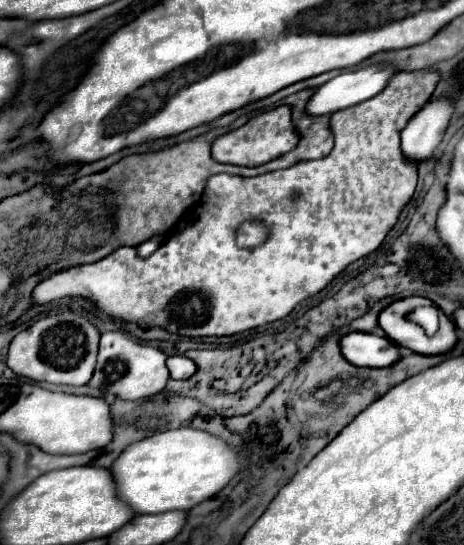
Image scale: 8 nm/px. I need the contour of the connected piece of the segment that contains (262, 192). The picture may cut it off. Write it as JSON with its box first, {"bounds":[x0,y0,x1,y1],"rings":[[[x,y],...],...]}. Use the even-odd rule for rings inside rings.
{"bounds":[33,70,439,338],"rings":[[[435,70],[397,72],[379,96],[331,116],[329,124],[335,148],[329,156],[255,178],[215,174],[207,180],[197,206],[181,216],[177,226],[149,258],[139,258],[135,248],[119,248],[99,262],[67,268],[39,282],[33,292],[33,302],[49,304],[53,300],[79,296],[93,302],[109,318],[133,322],[141,328],[159,326],[189,338],[233,336],[285,318],[299,302],[323,290],[351,262],[371,254],[397,222],[399,212],[411,200],[417,184],[417,166],[403,160],[399,134],[413,114],[429,102],[437,82],[439,74]],[[293,192],[299,192],[299,196],[295,198]],[[247,220],[259,220],[269,228],[269,236],[259,248],[245,250],[235,246],[237,226]]]}

